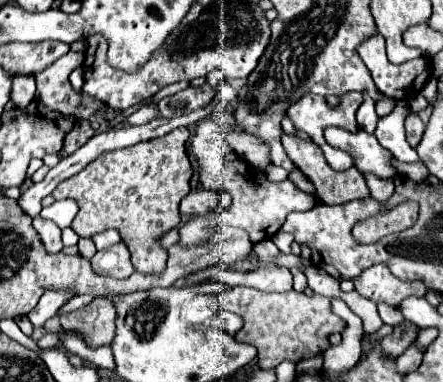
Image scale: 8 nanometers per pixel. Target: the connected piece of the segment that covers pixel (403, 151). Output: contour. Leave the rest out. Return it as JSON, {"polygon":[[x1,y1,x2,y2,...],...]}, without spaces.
{"polygon":[[398,103,394,105,394,109,378,119,378,125,376,125,376,139,382,147,386,147,388,151,392,151,392,155,402,161,402,163,416,163,420,161,416,149,412,149,404,137,404,119,406,115,410,113,410,107,408,103]]}

